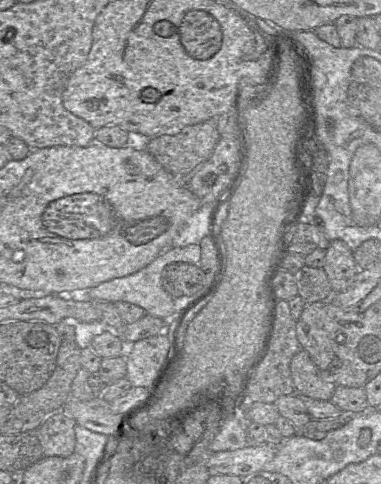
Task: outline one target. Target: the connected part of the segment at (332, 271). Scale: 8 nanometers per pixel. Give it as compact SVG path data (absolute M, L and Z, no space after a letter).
M340 239L331 240L324 258L323 270L326 272L332 291L345 291L359 272L353 250Z

